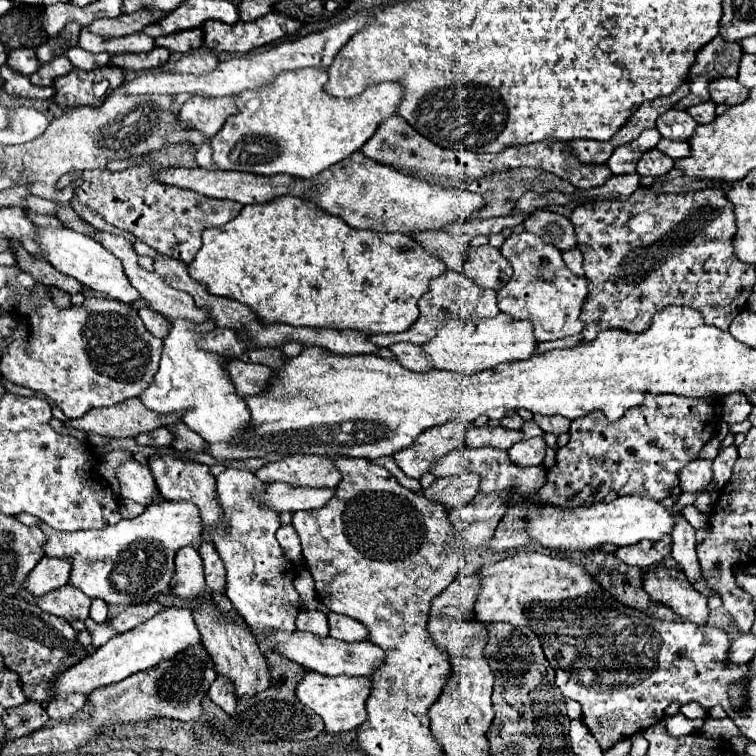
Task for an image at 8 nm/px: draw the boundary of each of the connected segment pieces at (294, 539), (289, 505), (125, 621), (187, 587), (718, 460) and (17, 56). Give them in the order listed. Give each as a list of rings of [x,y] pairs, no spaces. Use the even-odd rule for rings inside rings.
[[[288,524],[288,526],[280,526],[278,534],[276,534],[280,546],[284,548],[284,554],[292,560],[292,562],[300,562],[302,560],[302,552],[300,552],[300,538],[296,534],[296,530]]]
[[[272,482],[266,488],[262,506],[270,506],[276,512],[298,512],[298,510],[314,510],[324,506],[334,496],[334,488],[308,488],[308,486],[292,486],[286,482]]]
[[[146,602],[146,604],[136,604],[136,606],[128,606],[126,610],[120,612],[120,616],[116,616],[114,620],[110,620],[108,624],[120,634],[120,632],[128,632],[132,628],[136,628],[138,624],[146,622],[148,618],[156,616],[156,612],[164,610],[162,604],[158,602]]]
[[[186,546],[176,552],[176,572],[170,586],[180,598],[194,598],[204,594],[206,584],[202,558],[194,546]]]
[[[734,444],[722,448],[720,454],[714,458],[714,478],[712,480],[718,484],[718,488],[730,480],[736,458],[738,458],[738,448]]]
[[[18,48],[18,50],[12,50],[8,54],[8,62],[6,62],[12,70],[24,74],[24,76],[30,76],[32,72],[38,70],[40,62],[36,58],[36,52],[32,48]]]

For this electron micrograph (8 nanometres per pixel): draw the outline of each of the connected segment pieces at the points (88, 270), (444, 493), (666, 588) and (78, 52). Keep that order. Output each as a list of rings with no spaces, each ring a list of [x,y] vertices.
[[[52,226],[40,228],[38,242],[40,242],[40,248],[46,252],[46,260],[62,274],[72,276],[78,282],[82,282],[82,286],[86,286],[94,292],[100,292],[112,300],[124,302],[124,304],[134,304],[140,300],[140,294],[128,282],[120,260],[114,254],[110,254],[100,242],[86,238],[84,234],[78,234],[64,226],[62,228],[52,228]]]
[[[458,474],[452,478],[438,478],[430,488],[424,490],[428,500],[440,502],[446,510],[462,506],[462,502],[470,502],[480,490],[480,478],[476,474]]]
[[[650,568],[644,576],[644,590],[650,594],[652,600],[672,608],[684,620],[706,624],[708,600],[692,588],[688,578],[678,568]]]
[[[80,46],[76,48],[70,48],[66,52],[66,56],[70,58],[70,62],[80,68],[80,70],[96,70],[100,66],[108,66],[110,62],[110,54],[92,54],[92,52],[86,52],[82,50]]]

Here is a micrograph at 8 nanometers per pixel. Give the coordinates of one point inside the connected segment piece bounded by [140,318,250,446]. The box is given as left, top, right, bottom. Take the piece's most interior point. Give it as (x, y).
(189, 378)

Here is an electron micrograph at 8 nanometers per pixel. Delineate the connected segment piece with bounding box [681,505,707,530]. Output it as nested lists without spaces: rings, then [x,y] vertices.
[[[693,505],[685,506],[681,510],[681,513],[686,517],[695,530],[698,530],[707,524],[706,515],[700,513]]]

